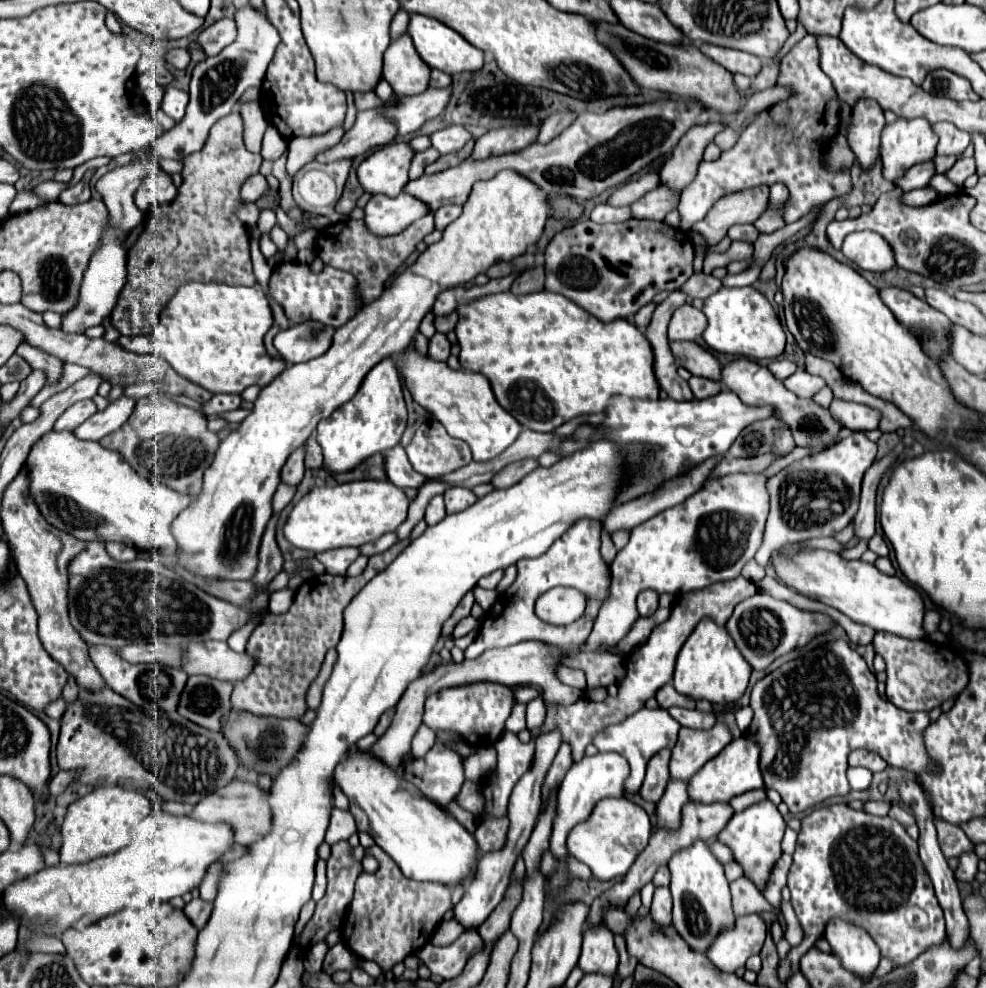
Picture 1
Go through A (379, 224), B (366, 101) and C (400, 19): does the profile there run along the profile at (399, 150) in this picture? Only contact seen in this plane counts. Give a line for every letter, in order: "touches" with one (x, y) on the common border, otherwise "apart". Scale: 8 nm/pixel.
A: touches (388, 194)
B: apart
C: apart

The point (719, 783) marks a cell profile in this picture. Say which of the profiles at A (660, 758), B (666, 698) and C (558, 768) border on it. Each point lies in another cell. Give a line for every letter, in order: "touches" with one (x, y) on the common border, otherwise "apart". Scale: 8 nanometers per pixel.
A: apart
B: apart
C: apart

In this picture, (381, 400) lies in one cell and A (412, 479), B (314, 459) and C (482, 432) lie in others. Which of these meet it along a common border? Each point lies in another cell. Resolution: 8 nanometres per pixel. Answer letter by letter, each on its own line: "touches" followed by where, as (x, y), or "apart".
A: touches (391, 448)
B: touches (320, 449)
C: touches (395, 368)

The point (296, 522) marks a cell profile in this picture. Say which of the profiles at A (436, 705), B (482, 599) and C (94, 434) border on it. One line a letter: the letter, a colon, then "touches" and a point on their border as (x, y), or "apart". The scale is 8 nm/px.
A: apart
B: apart
C: apart

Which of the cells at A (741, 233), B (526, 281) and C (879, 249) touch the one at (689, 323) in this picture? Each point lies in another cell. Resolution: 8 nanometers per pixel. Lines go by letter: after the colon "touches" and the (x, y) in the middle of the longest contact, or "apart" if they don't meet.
A: apart
B: apart
C: apart

